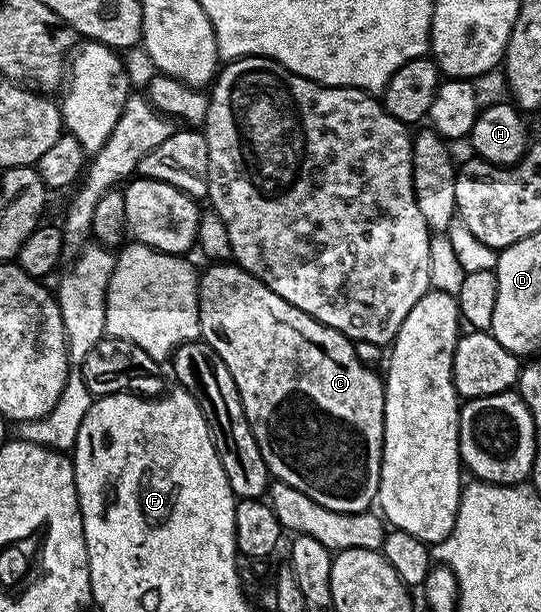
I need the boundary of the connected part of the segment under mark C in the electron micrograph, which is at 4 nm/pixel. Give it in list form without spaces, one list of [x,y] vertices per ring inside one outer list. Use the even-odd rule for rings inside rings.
[[[217,261],[209,265],[205,272],[202,270],[199,275],[197,293],[199,325],[201,326],[200,338],[207,345],[211,345],[211,349],[215,349],[215,353],[219,353],[219,357],[223,357],[223,365],[227,365],[227,369],[231,369],[231,377],[235,377],[239,397],[243,401],[245,416],[251,425],[255,441],[259,445],[259,453],[263,453],[263,461],[269,466],[270,476],[278,483],[286,483],[299,489],[299,493],[307,493],[307,497],[311,497],[311,501],[315,501],[319,505],[327,505],[327,509],[335,509],[339,513],[359,513],[370,510],[374,506],[377,490],[380,487],[381,450],[384,445],[385,384],[380,374],[377,376],[367,364],[361,363],[360,357],[357,356],[356,349],[358,350],[358,348],[355,346],[354,340],[315,321],[307,313],[295,309],[295,305],[283,301],[283,297],[279,297],[279,293],[275,293],[270,287],[263,285],[263,281],[259,281],[233,261]]]

